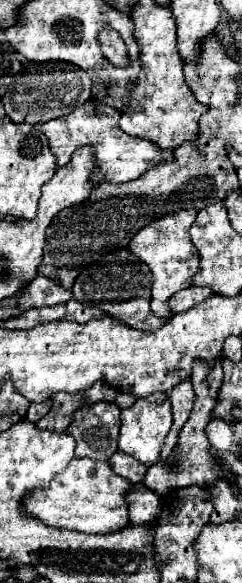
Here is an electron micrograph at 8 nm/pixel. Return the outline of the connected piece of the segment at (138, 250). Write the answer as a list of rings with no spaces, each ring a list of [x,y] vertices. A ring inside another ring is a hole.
[[[179,210],[179,212],[171,212],[159,220],[155,220],[153,224],[147,224],[145,228],[141,228],[133,240],[129,242],[129,250],[139,256],[145,264],[149,264],[151,272],[153,272],[153,288],[151,288],[151,310],[157,316],[171,316],[167,300],[183,290],[191,286],[191,278],[199,268],[199,256],[197,250],[193,248],[193,242],[189,240],[189,228],[195,222],[197,210]]]

